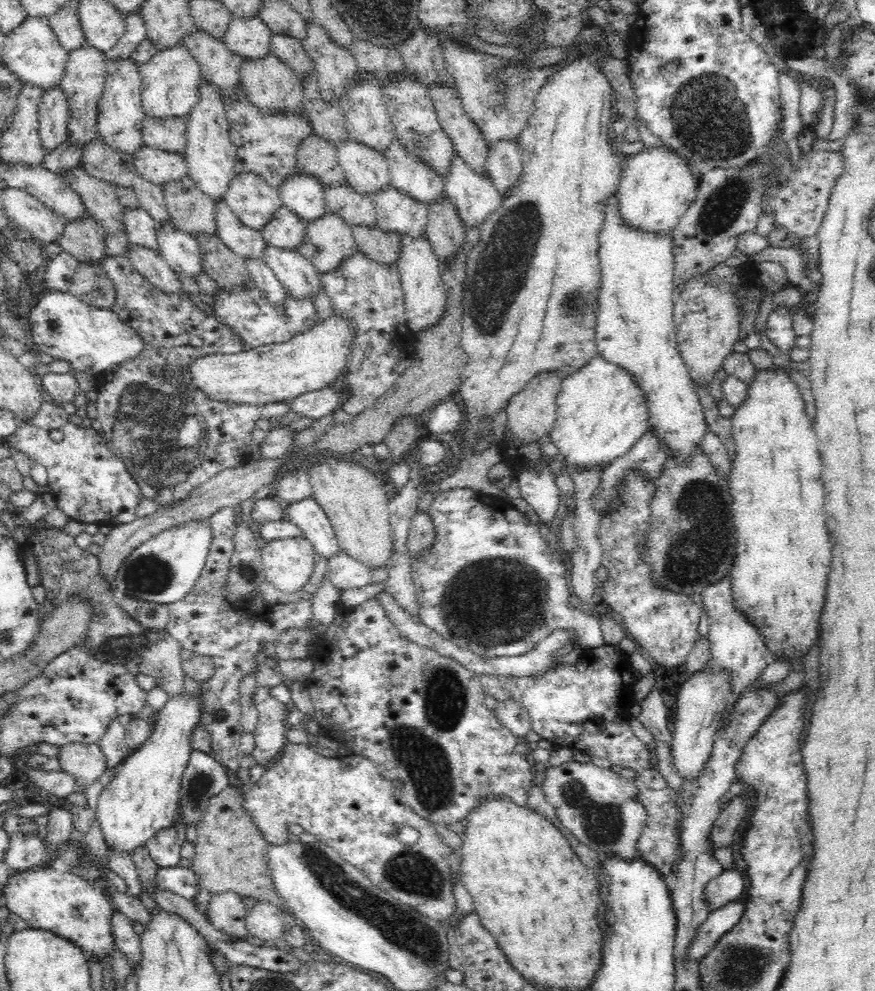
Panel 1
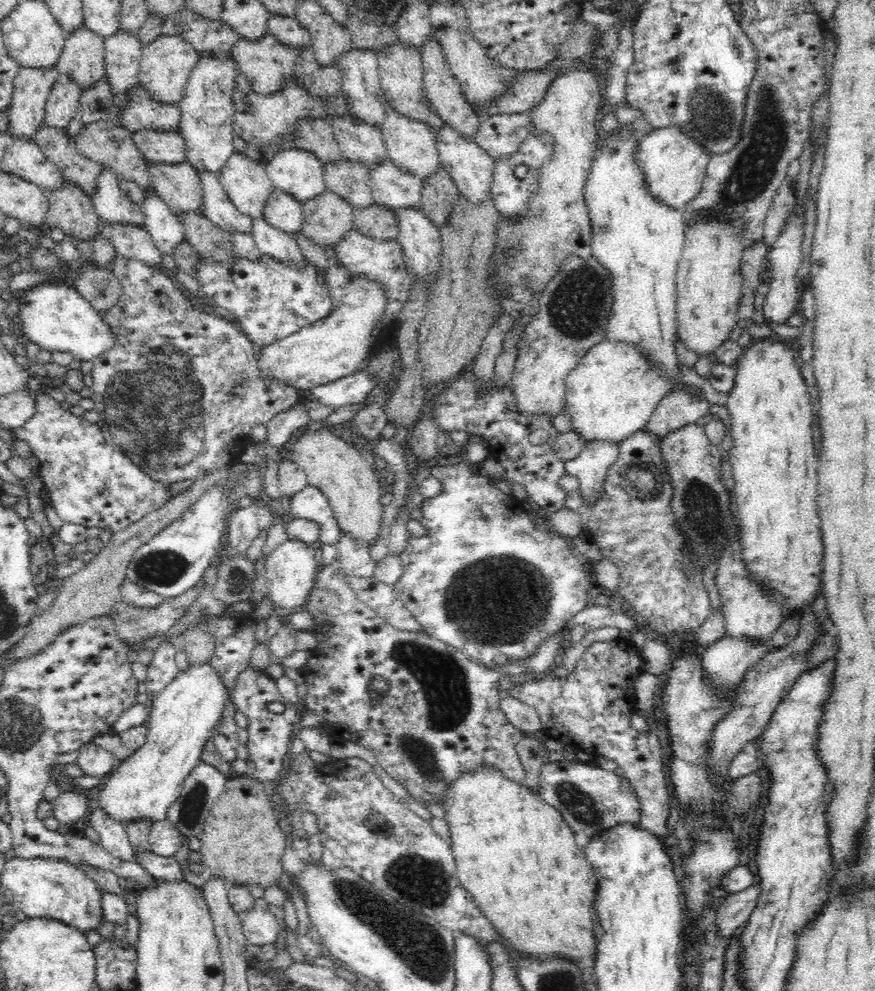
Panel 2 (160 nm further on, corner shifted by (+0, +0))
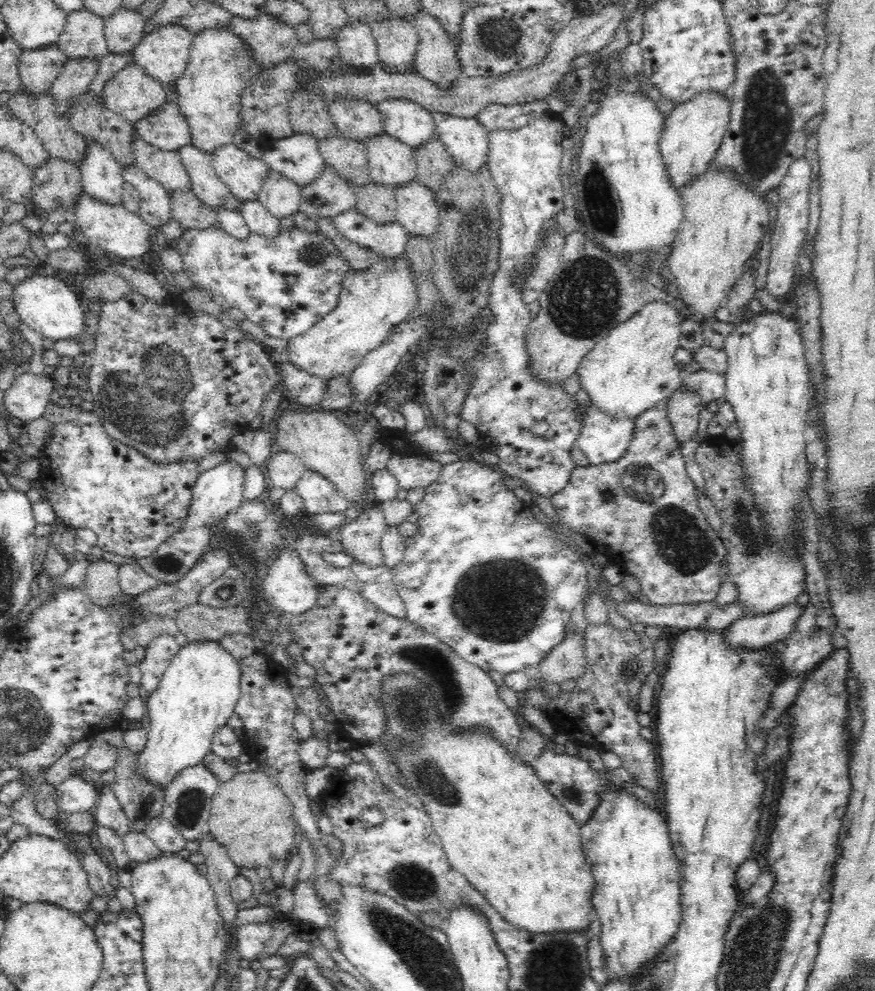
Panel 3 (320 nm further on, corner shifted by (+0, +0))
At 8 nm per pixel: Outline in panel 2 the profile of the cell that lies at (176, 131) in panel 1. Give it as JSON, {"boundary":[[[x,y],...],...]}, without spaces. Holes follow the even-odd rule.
{"boundary":[[[138,83],[126,91],[126,102],[122,106],[120,123],[135,133],[137,130],[177,130],[181,111],[175,104],[159,104],[152,100],[149,92]]]}

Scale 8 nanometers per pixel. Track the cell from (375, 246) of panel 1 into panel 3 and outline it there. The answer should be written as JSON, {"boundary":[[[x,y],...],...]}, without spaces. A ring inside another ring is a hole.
{"boundary":[[[370,182],[366,186],[354,188],[355,208],[376,223],[389,223],[397,220],[397,200],[394,190],[388,185]]]}

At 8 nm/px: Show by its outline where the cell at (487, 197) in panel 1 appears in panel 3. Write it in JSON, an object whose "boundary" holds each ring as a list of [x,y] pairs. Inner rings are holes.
{"boundary":[[[440,112],[432,116],[436,123],[436,136],[446,145],[454,164],[466,168],[471,174],[478,174],[489,153],[486,129],[476,117],[464,118]]]}

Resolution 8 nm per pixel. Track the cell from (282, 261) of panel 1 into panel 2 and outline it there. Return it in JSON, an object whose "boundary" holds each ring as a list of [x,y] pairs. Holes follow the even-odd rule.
{"boundary":[[[263,216],[252,221],[251,235],[262,255],[270,256],[290,267],[301,267],[306,262],[293,235],[274,228]]]}

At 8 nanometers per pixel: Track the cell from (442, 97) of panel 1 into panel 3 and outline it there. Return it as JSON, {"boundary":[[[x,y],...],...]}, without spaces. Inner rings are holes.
{"boundary":[[[424,5],[419,6],[412,23],[419,39],[414,70],[422,79],[430,80],[440,88],[448,88],[463,76],[455,38],[448,35],[436,17],[428,14]]]}

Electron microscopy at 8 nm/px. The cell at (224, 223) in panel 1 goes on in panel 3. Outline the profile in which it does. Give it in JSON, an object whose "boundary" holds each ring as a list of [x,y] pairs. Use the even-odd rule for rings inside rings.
{"boundary":[[[192,143],[181,146],[177,153],[190,176],[191,190],[198,195],[202,203],[216,212],[220,207],[241,210],[239,200],[231,194],[214,171],[212,154],[194,147]]]}

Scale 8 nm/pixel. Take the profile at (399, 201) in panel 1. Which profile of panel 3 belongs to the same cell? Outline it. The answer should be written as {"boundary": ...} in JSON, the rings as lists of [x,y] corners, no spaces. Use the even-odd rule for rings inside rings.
{"boundary":[[[380,133],[365,142],[369,178],[375,184],[397,186],[416,180],[415,150],[400,140]]]}

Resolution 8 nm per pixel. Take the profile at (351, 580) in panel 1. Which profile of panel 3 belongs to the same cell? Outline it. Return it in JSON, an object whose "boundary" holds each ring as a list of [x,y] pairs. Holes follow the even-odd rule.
{"boundary":[[[372,503],[352,523],[341,528],[341,542],[355,561],[369,567],[382,566],[384,554],[380,542],[387,529],[382,506]]]}

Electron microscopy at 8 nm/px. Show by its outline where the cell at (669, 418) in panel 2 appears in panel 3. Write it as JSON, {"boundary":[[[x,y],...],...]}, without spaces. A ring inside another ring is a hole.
{"boundary":[[[700,369],[683,375],[684,391],[696,391],[702,397],[702,406],[714,407],[715,400],[725,394],[725,376],[714,371]]]}

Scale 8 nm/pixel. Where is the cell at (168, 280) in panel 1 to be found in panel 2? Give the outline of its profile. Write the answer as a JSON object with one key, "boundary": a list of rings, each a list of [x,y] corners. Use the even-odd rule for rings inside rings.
{"boundary":[[[100,220],[97,224],[97,227],[99,234],[105,236],[112,243],[112,246],[114,246],[118,255],[128,259],[139,260],[140,262],[156,269],[162,264],[162,253],[153,243],[153,238],[150,236],[150,233],[148,233],[145,227],[108,223],[102,220]]]}

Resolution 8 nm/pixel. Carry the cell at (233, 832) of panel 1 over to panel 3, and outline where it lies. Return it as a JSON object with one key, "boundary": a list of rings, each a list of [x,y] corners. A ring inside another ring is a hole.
{"boundary":[[[265,771],[239,772],[224,783],[220,783],[212,798],[209,818],[210,835],[214,841],[226,847],[226,854],[234,861],[237,870],[240,868],[268,867],[275,860],[289,858],[289,851],[297,846],[299,835],[294,822],[294,806],[290,803],[278,781],[274,781]]]}

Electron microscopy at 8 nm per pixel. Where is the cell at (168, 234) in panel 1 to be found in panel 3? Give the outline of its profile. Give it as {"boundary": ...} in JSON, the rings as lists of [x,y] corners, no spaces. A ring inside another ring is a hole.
{"boundary":[[[138,165],[121,167],[121,169],[125,183],[134,186],[141,196],[139,215],[148,226],[155,226],[156,230],[161,230],[161,226],[173,218],[169,205],[170,193],[155,179],[147,176]]]}

